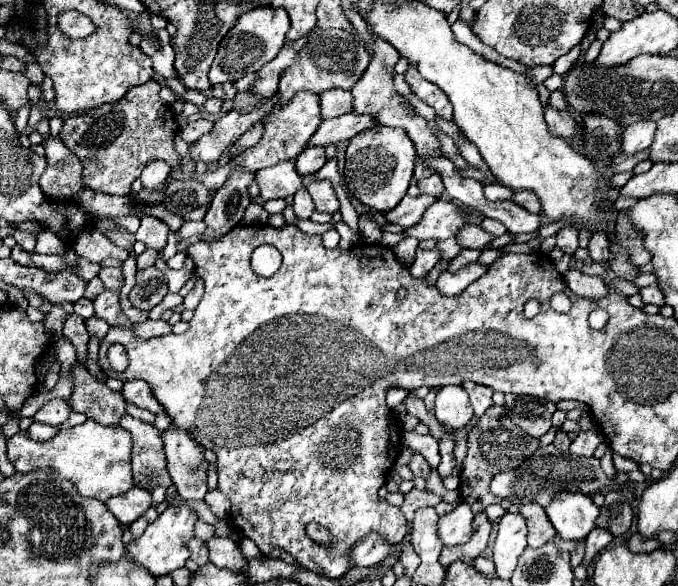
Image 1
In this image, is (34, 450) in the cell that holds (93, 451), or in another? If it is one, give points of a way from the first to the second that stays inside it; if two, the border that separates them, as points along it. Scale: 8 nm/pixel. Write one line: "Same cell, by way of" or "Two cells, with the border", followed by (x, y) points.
Same cell, by way of (88, 451)

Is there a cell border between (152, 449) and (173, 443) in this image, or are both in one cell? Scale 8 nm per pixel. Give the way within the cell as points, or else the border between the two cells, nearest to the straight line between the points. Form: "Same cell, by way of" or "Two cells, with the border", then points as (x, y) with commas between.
Two cells, with the border (160, 430), (160, 437), (162, 438), (164, 444), (164, 453), (167, 461), (167, 470), (170, 474), (173, 484)

